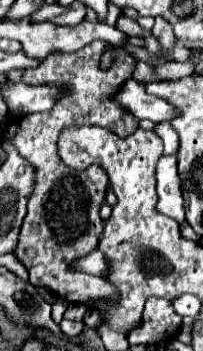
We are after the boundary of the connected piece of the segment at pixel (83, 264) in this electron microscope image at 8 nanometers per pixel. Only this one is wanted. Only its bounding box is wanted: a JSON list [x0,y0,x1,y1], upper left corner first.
[72,251,108,277]

